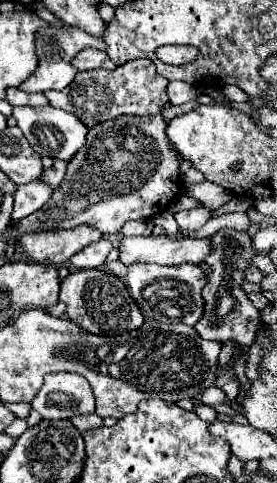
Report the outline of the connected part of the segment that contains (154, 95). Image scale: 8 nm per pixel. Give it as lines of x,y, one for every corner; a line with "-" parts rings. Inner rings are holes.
133,60
115,70
85,70
77,72
75,80
55,92
47,90
45,96
51,106
63,108
75,114
85,126
95,126
105,120
113,120
121,114
135,114
135,116
153,116
161,112
161,108
169,102
167,98
167,84
169,80
155,70
155,64
149,60

